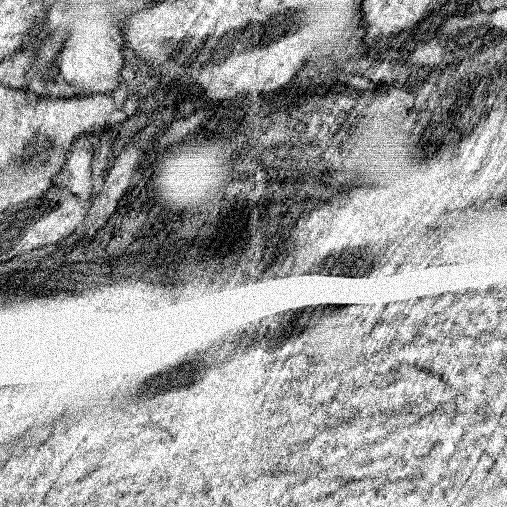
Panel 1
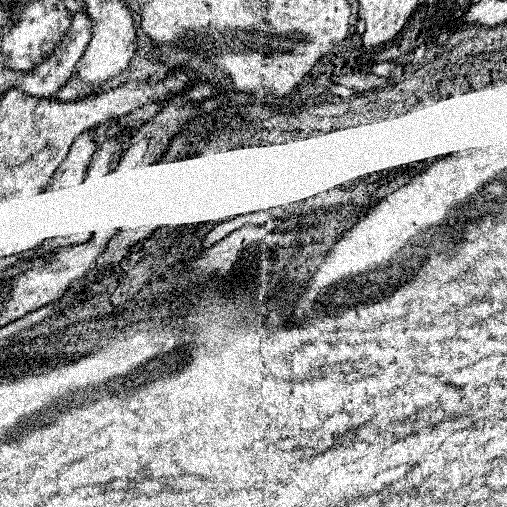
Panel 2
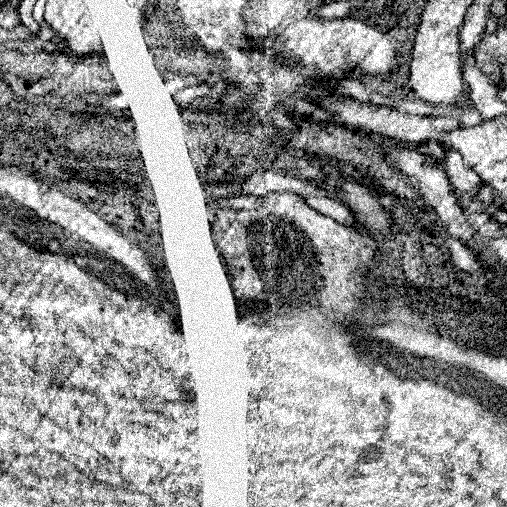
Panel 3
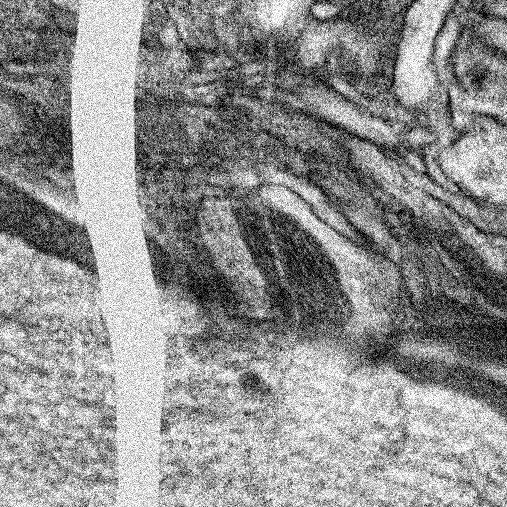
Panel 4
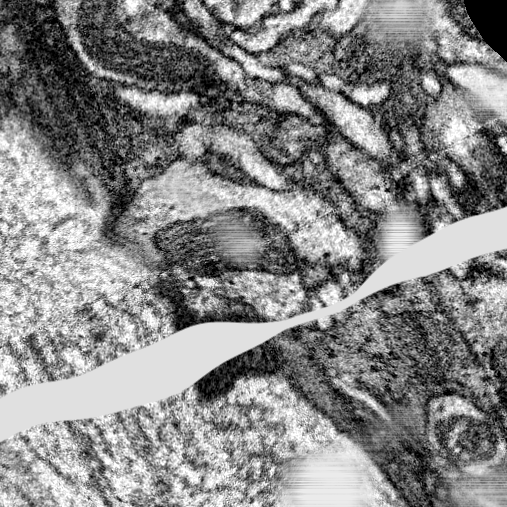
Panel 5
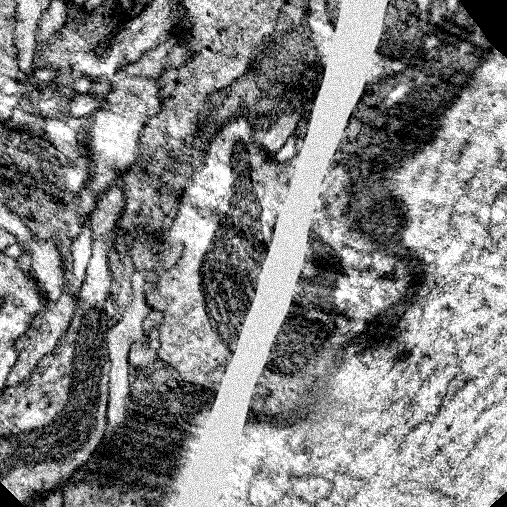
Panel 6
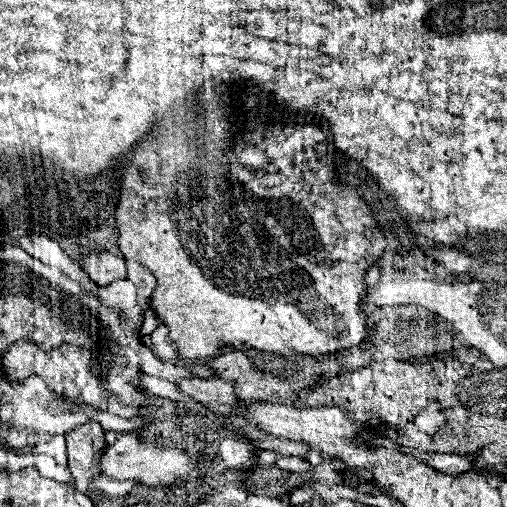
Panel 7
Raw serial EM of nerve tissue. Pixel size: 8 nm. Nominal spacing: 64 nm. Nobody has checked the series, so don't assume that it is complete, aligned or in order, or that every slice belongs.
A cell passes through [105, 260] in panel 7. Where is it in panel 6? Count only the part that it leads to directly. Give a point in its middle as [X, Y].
[141, 355]

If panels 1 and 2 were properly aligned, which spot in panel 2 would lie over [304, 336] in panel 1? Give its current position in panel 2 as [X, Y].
[304, 333]

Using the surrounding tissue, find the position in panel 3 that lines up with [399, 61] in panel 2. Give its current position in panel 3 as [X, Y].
[69, 92]

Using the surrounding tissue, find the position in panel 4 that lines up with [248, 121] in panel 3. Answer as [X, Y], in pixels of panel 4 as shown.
[247, 117]

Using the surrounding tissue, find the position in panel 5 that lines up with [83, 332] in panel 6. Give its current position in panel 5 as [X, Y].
[200, 60]

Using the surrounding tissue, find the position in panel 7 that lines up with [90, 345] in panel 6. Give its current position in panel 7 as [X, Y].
[85, 319]

